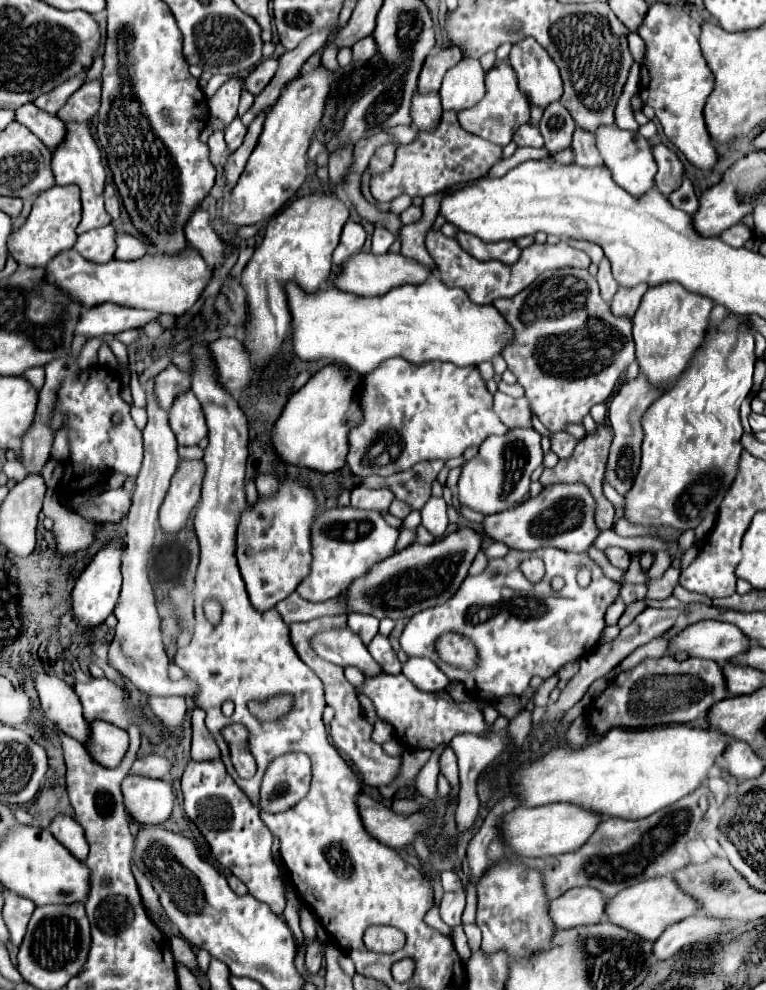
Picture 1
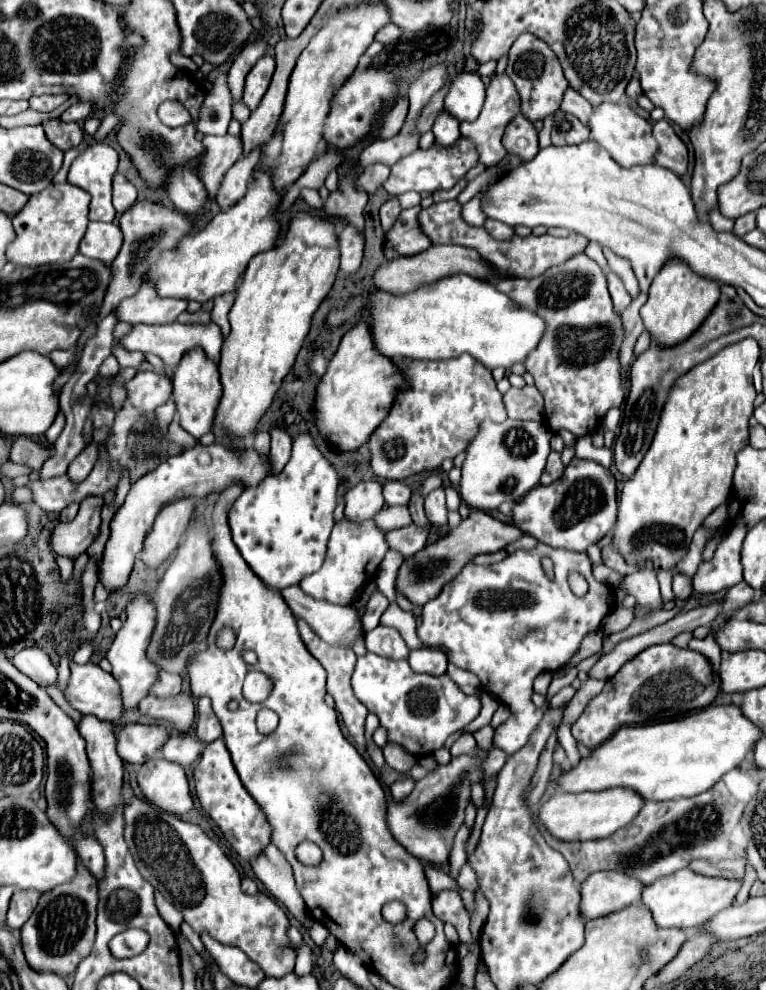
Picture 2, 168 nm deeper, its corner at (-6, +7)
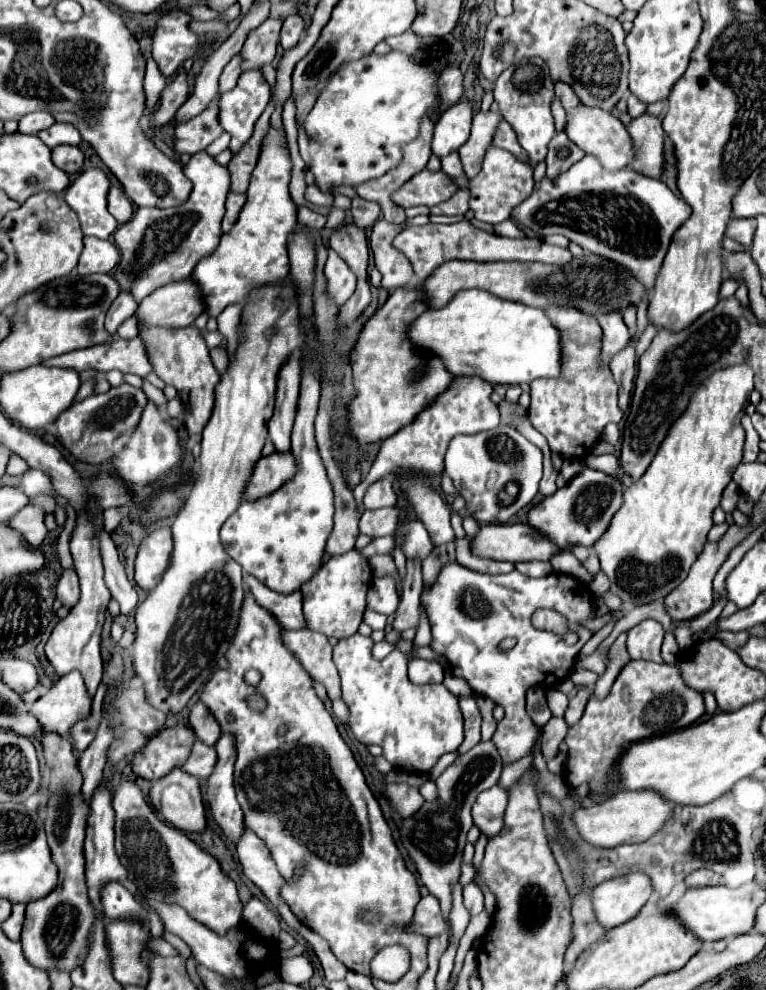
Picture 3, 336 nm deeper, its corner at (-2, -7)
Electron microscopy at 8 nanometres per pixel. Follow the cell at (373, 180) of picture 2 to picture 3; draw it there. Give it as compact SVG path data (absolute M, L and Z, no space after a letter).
M362 197L352 199L352 209L350 211L352 211L352 217L354 217L356 225L362 227L362 229L372 225L380 217L380 205L376 201L366 201Z

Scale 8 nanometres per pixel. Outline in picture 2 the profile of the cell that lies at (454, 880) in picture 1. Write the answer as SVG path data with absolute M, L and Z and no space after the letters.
M466 863L460 871L460 877L457 878L457 884L460 889L475 892L478 889L478 877L476 873L470 869L470 865Z

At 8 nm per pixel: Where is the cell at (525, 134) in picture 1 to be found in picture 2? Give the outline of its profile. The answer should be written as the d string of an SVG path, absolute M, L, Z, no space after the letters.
M516 115L508 125L504 133L504 147L516 155L520 155L524 161L534 157L534 149L538 151L538 135L534 131L534 125L524 119L524 115Z

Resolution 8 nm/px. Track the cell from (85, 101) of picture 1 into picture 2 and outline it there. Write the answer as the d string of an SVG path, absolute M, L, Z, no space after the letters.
M80 103L80 105L70 105L62 115L60 121L74 121L74 123L84 123L84 119L92 113L92 105L90 103Z

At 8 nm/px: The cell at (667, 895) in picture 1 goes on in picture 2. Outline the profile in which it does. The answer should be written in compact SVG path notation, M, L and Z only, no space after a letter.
M680 869L674 875L662 877L652 885L644 887L642 903L652 911L656 925L660 927L678 927L684 931L698 929L706 925L716 913L734 903L736 893L740 891L742 881L724 879L724 877L706 877L698 875L692 869Z

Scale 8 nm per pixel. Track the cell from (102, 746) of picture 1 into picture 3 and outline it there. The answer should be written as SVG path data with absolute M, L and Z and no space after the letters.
M174 725L156 733L146 747L142 747L132 757L134 775L154 781L164 777L170 769L184 763L190 749L190 727Z

